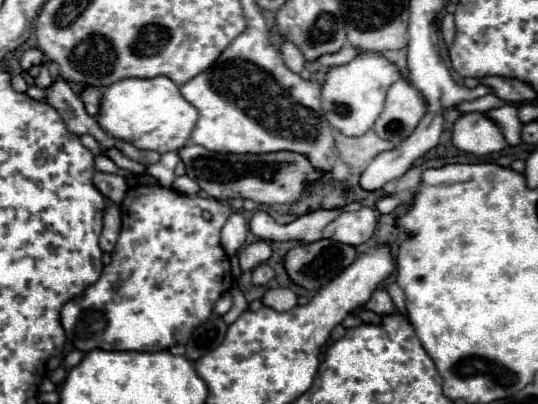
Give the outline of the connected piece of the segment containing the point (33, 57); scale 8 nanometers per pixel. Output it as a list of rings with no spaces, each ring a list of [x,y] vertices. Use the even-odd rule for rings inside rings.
[[[28,49],[28,51],[24,51],[24,55],[20,57],[20,67],[22,69],[30,69],[32,65],[40,65],[42,63],[42,53],[38,51],[38,49]]]

